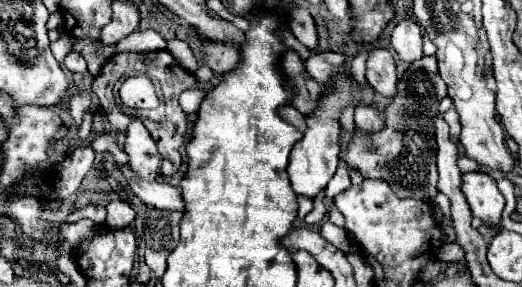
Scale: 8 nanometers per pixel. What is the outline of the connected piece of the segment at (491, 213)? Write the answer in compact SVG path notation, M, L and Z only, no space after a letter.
M465 173L463 193L471 207L471 213L483 221L483 225L497 227L501 223L501 213L505 199L497 189L495 181L485 173Z

